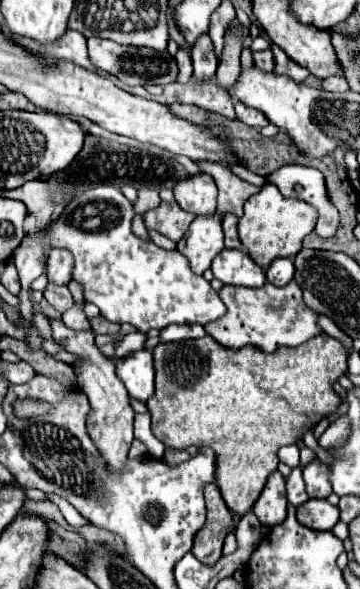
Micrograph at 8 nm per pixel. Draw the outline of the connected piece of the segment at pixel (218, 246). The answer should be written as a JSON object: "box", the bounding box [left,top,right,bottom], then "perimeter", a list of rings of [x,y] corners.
{"box":[177,213,223,275],"perimeter":[[[215,213],[211,217],[195,217],[183,241],[177,245],[177,251],[189,259],[191,271],[195,275],[203,275],[213,257],[223,249],[223,231],[221,231],[221,215]]]}

